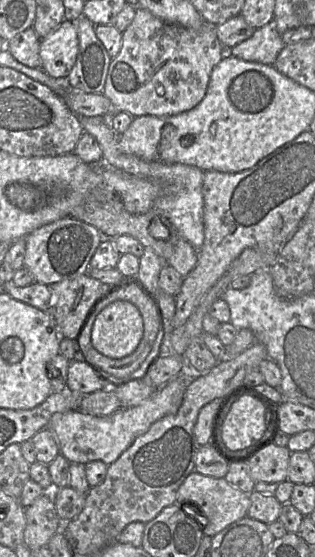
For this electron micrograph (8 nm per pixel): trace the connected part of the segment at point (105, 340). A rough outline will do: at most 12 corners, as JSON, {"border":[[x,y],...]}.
{"border":[[129,301],[96,317],[91,342],[104,356],[135,351],[144,323]]}

